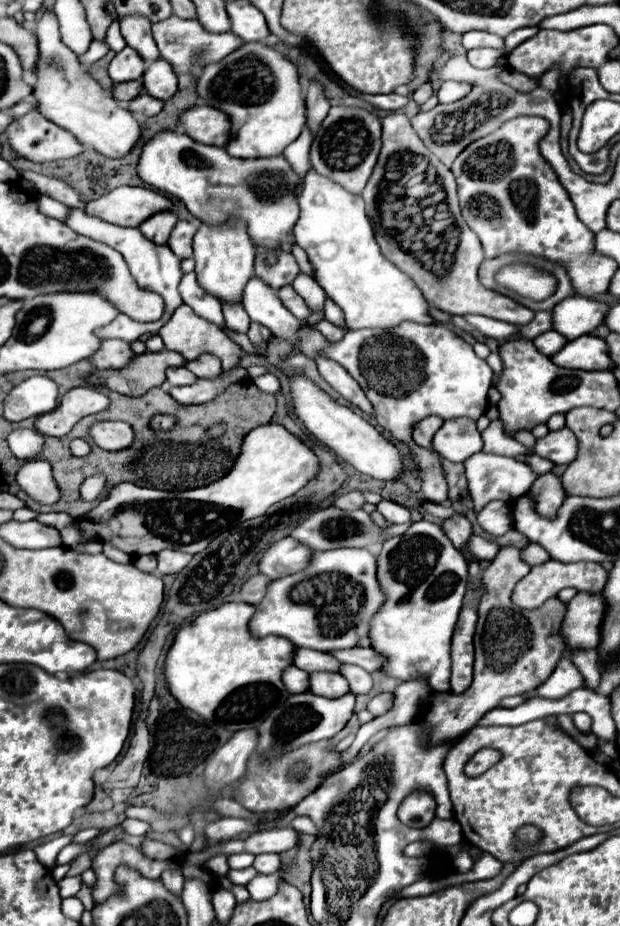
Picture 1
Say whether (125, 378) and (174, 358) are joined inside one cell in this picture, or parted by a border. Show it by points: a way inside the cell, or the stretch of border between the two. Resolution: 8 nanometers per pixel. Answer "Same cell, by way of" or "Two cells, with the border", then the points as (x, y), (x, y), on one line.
Same cell, by way of (137, 372)

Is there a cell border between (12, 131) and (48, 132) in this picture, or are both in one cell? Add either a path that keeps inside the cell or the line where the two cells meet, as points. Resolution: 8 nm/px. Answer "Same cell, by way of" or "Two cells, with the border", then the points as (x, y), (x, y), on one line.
Same cell, by way of (34, 153), (50, 137)

